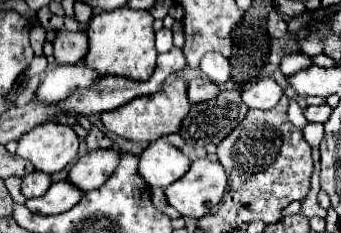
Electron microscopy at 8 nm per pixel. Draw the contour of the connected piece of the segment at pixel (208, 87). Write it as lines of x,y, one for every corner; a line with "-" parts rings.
196,78
188,84
188,98
190,98
190,104
198,104
198,102
206,102
206,100
212,100
214,96
220,94
220,86
214,84
212,80
208,78

